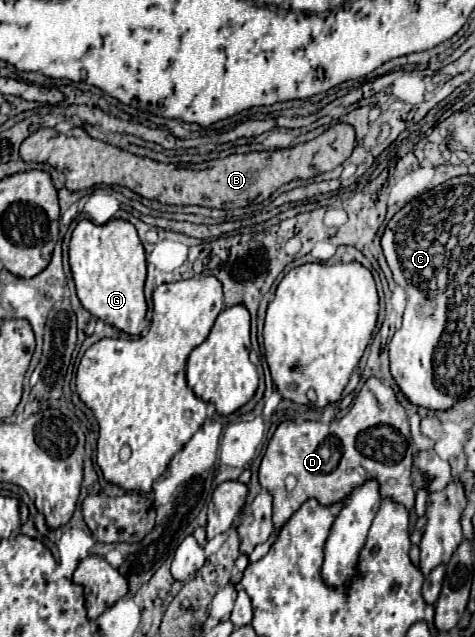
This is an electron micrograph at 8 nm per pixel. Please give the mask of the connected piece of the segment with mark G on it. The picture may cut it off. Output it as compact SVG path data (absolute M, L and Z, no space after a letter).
M80 220L70 240L70 268L76 282L76 292L82 306L98 320L138 336L146 326L146 256L136 228L126 220L108 220L106 224L94 224Z

